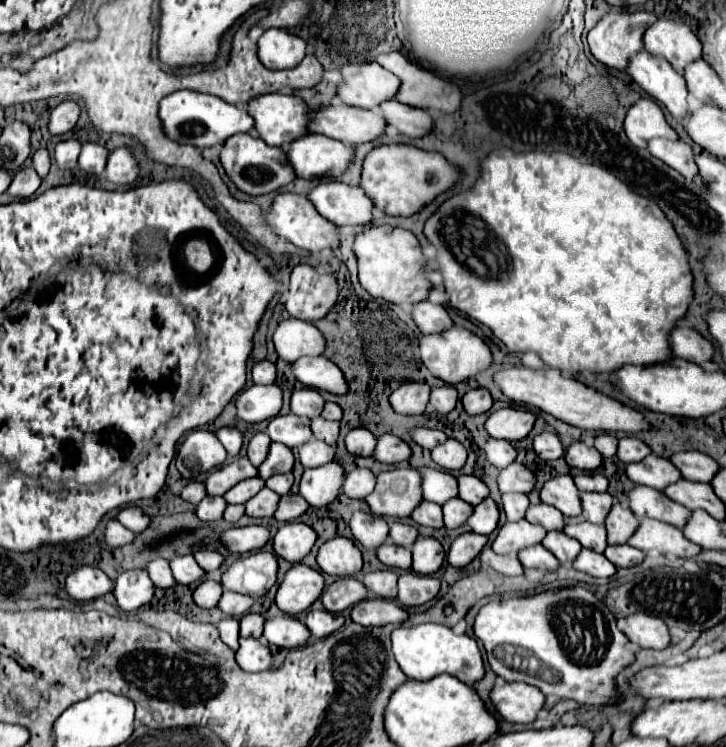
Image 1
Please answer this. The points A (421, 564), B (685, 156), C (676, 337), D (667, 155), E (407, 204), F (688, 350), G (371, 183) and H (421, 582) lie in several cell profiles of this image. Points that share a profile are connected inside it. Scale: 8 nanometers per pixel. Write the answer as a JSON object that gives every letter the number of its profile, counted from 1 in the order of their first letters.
{"A":1,"B":2,"C":3,"D":2,"E":4,"F":3,"G":4,"H":5}

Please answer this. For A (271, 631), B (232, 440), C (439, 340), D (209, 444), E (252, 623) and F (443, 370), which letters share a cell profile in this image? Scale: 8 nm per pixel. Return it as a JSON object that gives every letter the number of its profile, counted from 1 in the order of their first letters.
{"A":1,"B":2,"C":3,"D":4,"E":5,"F":3}

